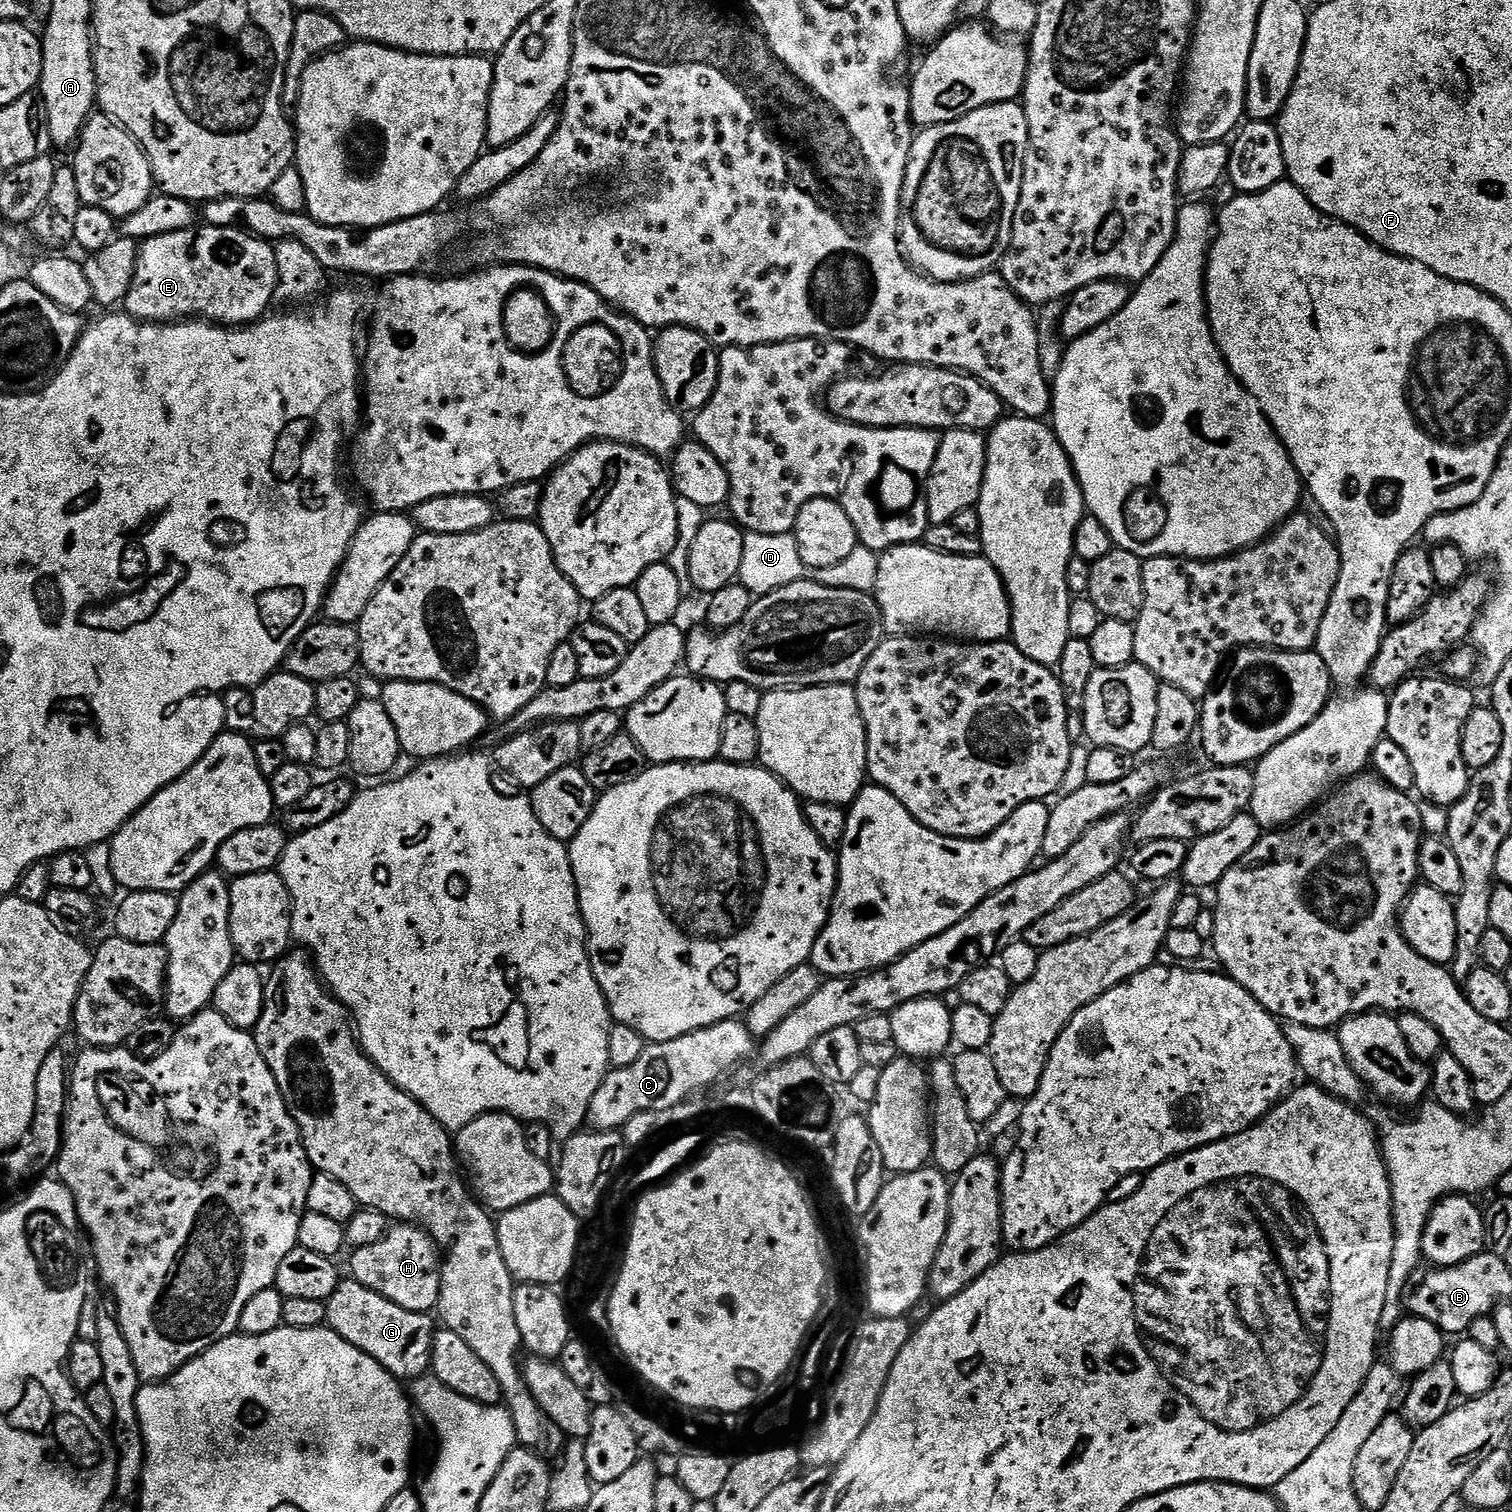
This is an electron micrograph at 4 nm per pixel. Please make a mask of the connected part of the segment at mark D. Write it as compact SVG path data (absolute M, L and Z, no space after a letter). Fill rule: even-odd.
M744 532L744 545L742 546L742 566L738 583L751 592L753 597L759 598L778 590L782 586L790 586L794 582L807 579L815 584L841 588L842 590L858 590L869 594L875 593L878 582L878 566L880 556L866 545L857 543L849 556L842 558L834 566L825 568L807 568L802 562L802 554L798 554L798 542L792 532L786 534L758 534L757 532Z

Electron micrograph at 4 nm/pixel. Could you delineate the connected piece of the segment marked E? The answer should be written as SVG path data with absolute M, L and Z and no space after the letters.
M193 226L174 234L158 234L158 238L140 244L140 260L122 308L127 315L145 324L170 324L185 318L203 318L221 326L255 324L274 304L277 282L276 249L269 241L237 227Z

